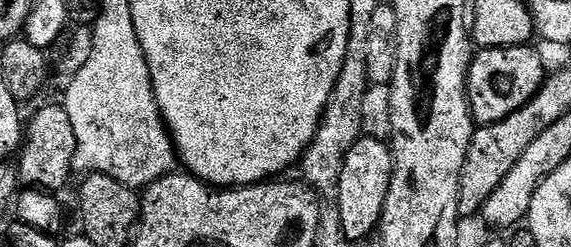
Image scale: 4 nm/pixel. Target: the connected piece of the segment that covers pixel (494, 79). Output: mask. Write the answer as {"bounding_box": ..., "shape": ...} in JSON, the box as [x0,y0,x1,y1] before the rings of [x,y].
{"bounding_box":[467,45,547,124],"shape":[[[529,45],[487,47],[472,56],[467,67],[467,94],[469,110],[478,124],[503,121],[537,96],[538,89],[547,78],[547,70],[540,53],[531,48]]]}

